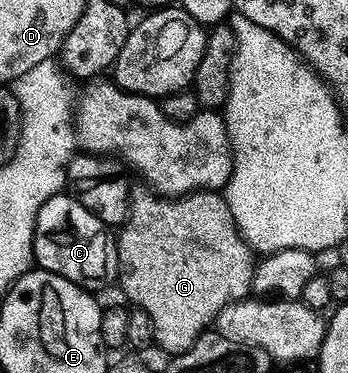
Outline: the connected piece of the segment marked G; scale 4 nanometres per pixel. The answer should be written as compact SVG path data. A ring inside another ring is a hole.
M137 181L132 184L130 193L130 211L127 212L127 220L123 222L117 233L117 256L119 258L119 267L117 270L117 285L123 288L123 293L132 302L134 308L145 311L145 315L149 315L151 325L155 329L155 341L157 345L167 352L167 355L184 353L189 347L193 347L193 343L204 336L206 325L210 326L219 312L226 305L234 301L244 300L252 292L251 284L253 283L253 275L257 264L256 254L251 246L247 244L239 234L239 229L235 225L232 212L229 209L227 198L224 194L216 190L199 190L197 192L188 193L186 196L169 198L158 195L151 190L144 182Z

